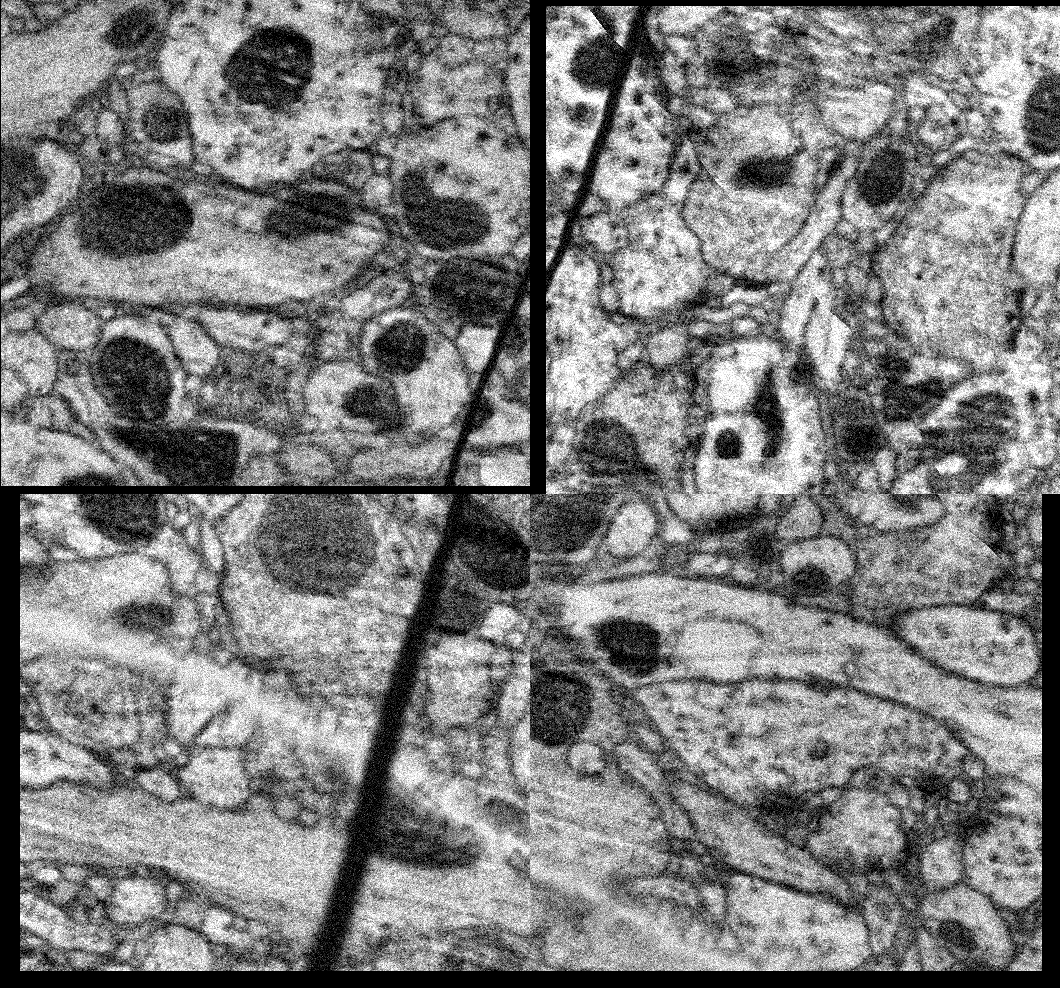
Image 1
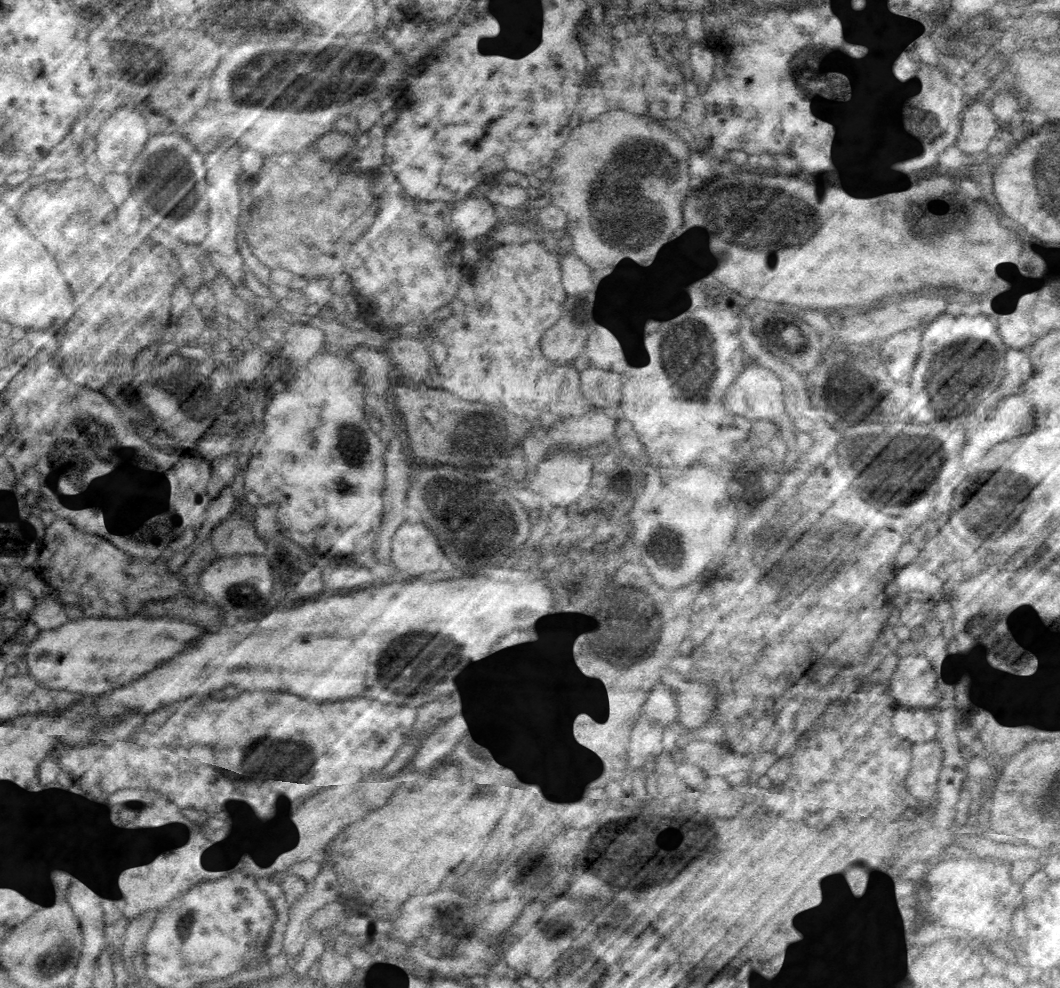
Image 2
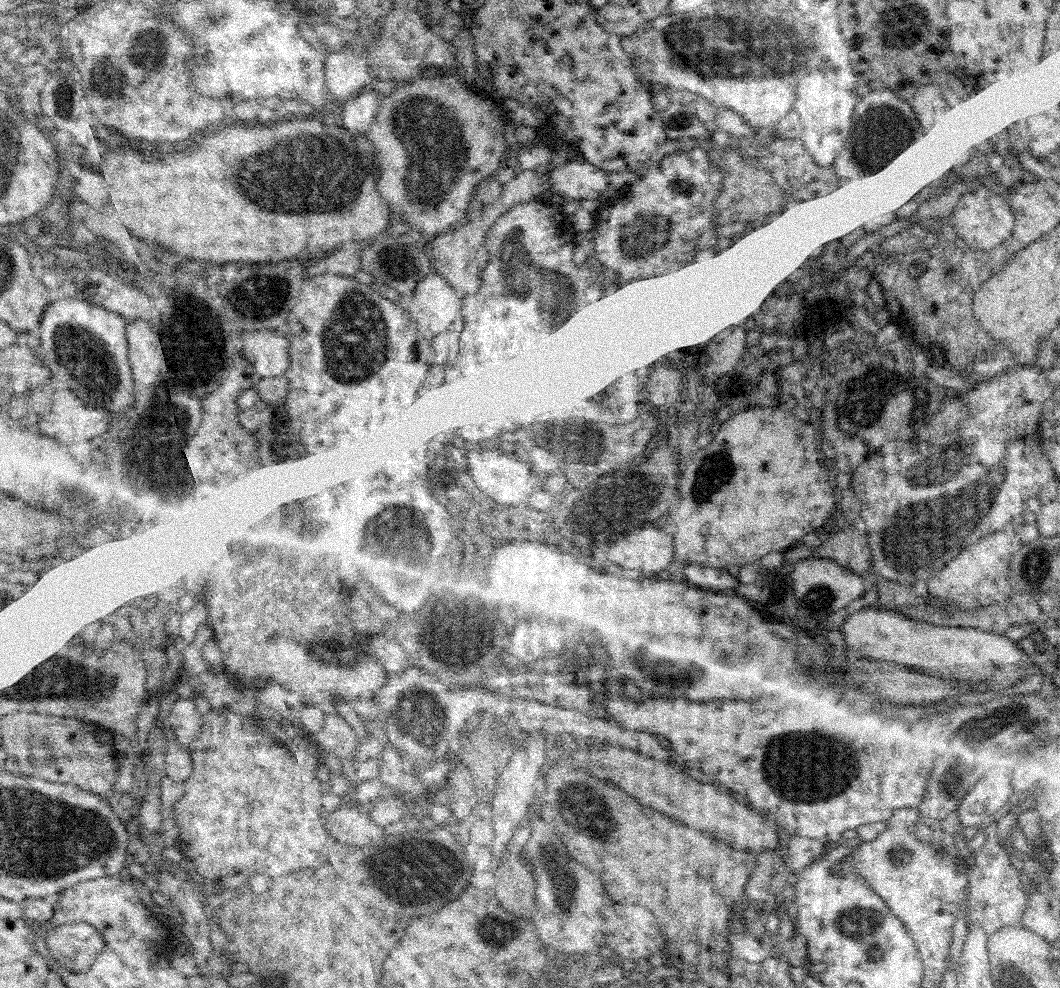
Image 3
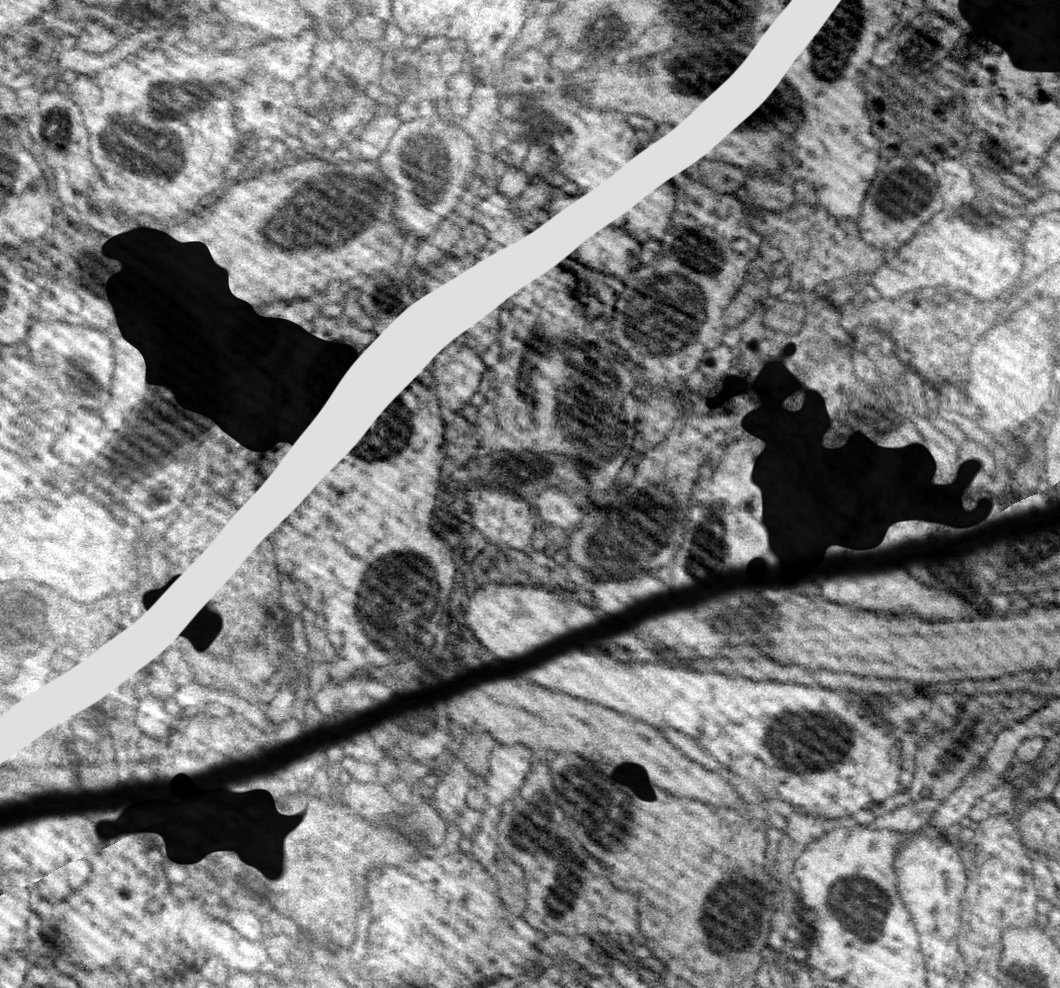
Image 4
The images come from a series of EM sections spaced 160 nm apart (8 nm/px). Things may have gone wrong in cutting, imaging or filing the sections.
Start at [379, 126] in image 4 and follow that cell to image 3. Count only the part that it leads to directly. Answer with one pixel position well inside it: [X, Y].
[357, 117]

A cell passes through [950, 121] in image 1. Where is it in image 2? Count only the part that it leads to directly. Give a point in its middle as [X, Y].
[119, 139]

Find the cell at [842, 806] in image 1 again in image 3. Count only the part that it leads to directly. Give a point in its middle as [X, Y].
[906, 873]

